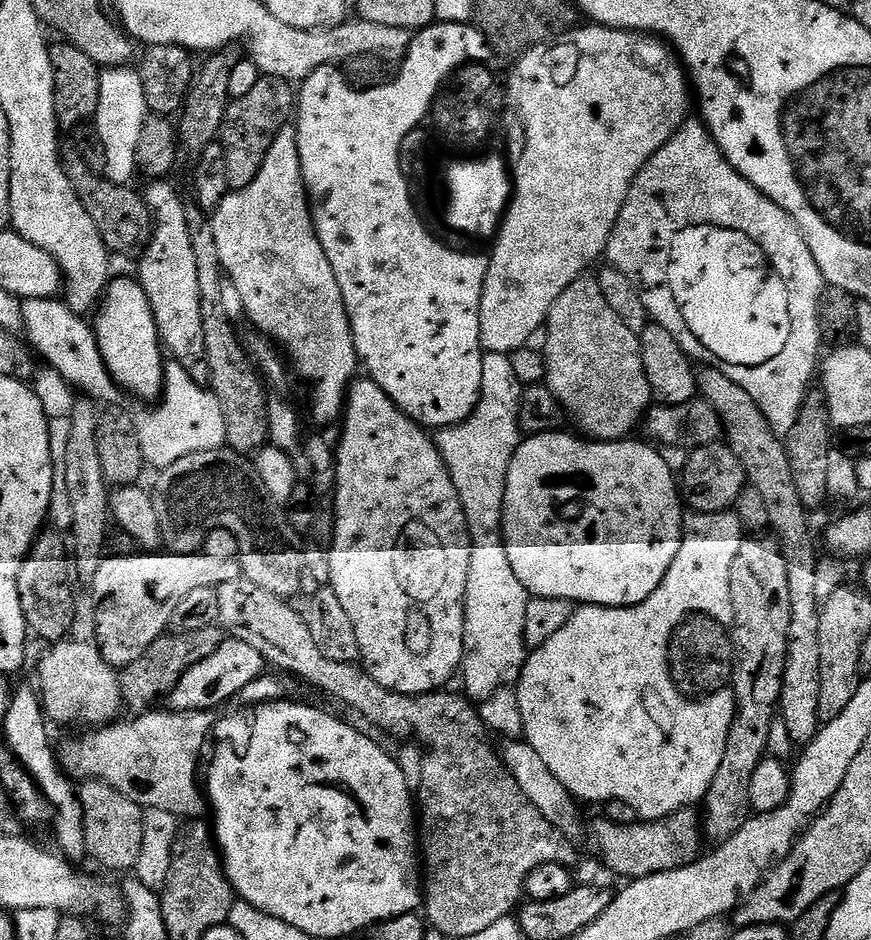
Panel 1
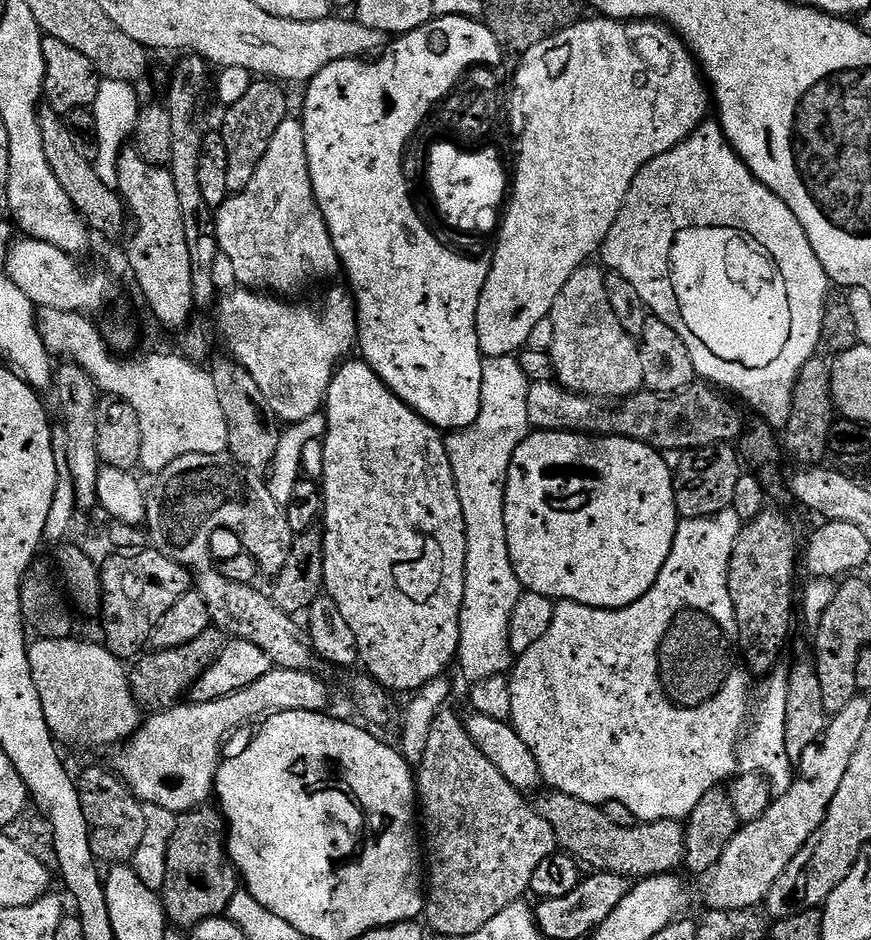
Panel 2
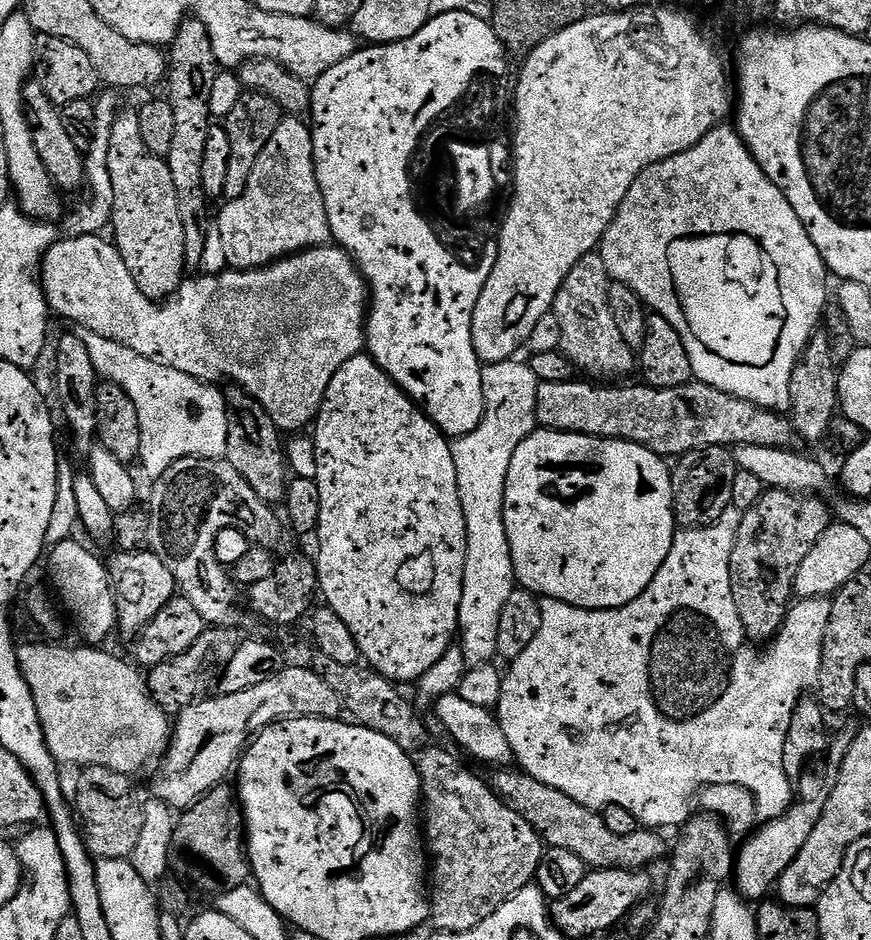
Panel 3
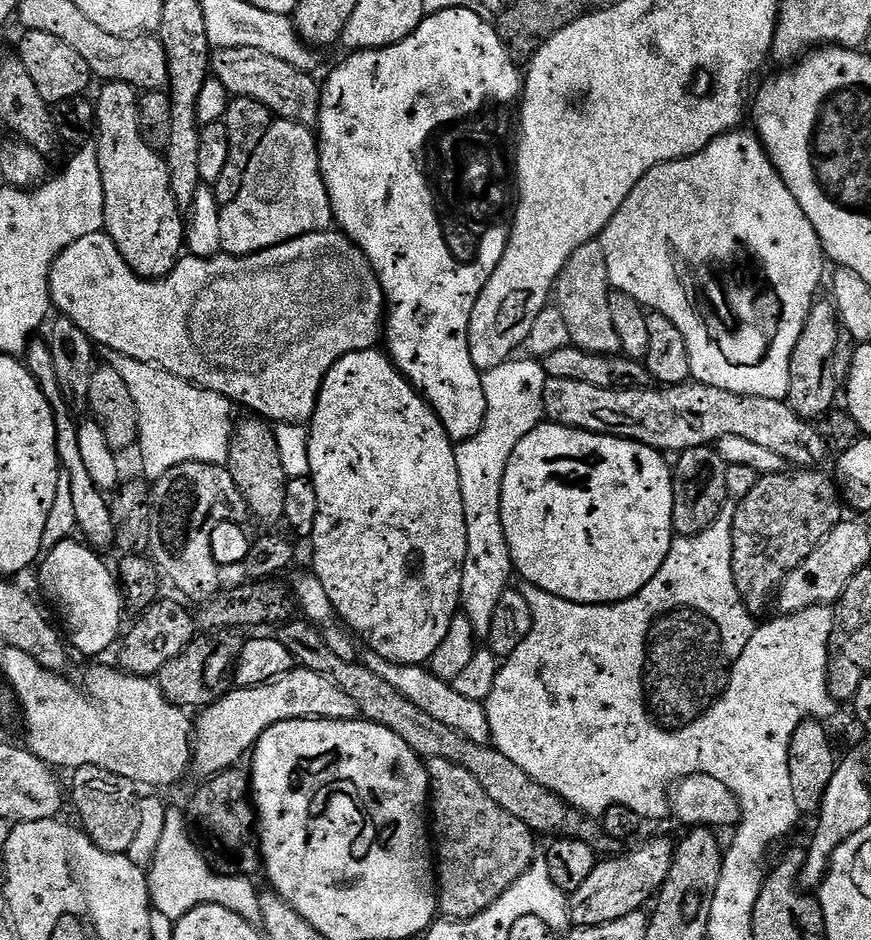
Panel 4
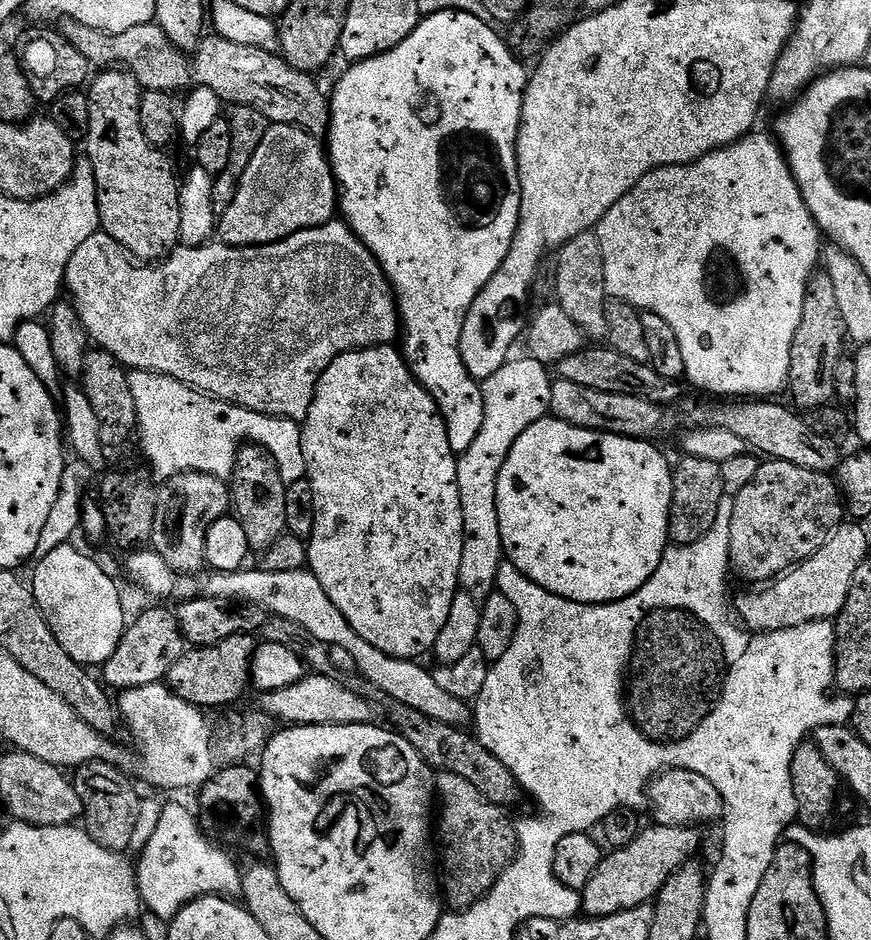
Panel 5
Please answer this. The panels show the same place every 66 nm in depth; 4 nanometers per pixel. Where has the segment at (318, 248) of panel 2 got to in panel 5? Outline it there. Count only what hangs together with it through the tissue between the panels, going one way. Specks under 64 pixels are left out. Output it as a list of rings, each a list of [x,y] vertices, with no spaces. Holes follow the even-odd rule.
[[[273,124],[266,130],[266,138],[262,138],[262,143],[258,150],[254,150],[254,158],[250,158],[250,166],[246,166],[246,174],[242,174],[242,182],[238,186],[238,194],[234,194],[234,202],[222,213],[218,220],[218,236],[223,243],[235,248],[245,248],[246,246],[258,246],[259,244],[273,244],[279,240],[290,238],[307,228],[317,228],[323,224],[329,224],[338,212],[338,185],[336,176],[332,173],[332,165],[328,162],[328,154],[325,145],[317,137],[311,136],[306,130],[295,128],[289,124]]]

